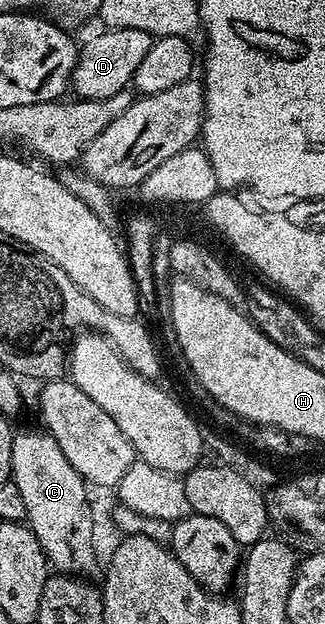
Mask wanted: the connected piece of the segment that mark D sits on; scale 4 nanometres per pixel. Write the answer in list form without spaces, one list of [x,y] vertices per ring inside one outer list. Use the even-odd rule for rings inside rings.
[[[117,28],[115,30],[100,30],[100,35],[95,35],[87,44],[80,46],[75,60],[75,74],[73,76],[73,91],[75,87],[76,96],[79,99],[108,99],[119,91],[124,90],[134,80],[137,65],[145,59],[145,53],[153,45],[153,37],[147,32],[137,29]]]

